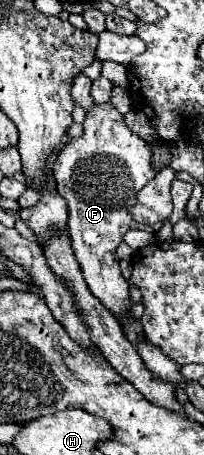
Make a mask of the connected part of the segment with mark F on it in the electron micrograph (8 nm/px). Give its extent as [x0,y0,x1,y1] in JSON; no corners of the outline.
[53,103,163,323]

